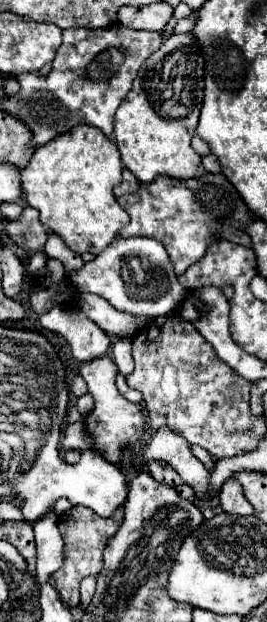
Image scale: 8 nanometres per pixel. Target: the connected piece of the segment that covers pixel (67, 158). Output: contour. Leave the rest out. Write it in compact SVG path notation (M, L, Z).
M78 125L72 131L56 135L54 141L42 145L34 151L30 163L22 169L22 189L30 207L40 211L40 221L46 231L54 231L64 239L64 243L74 253L90 251L98 255L108 247L120 233L122 227L130 221L126 211L118 205L114 197L114 187L122 181L122 161L118 155L118 145L108 139L102 131L90 125Z

